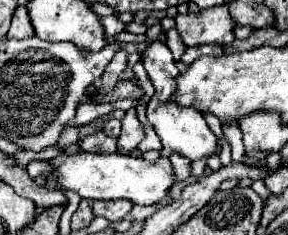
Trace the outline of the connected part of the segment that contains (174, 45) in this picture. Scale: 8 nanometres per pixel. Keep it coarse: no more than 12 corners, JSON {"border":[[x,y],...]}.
{"border":[[173,28],[167,32],[167,46],[173,58],[179,62],[185,46],[179,32]]}

